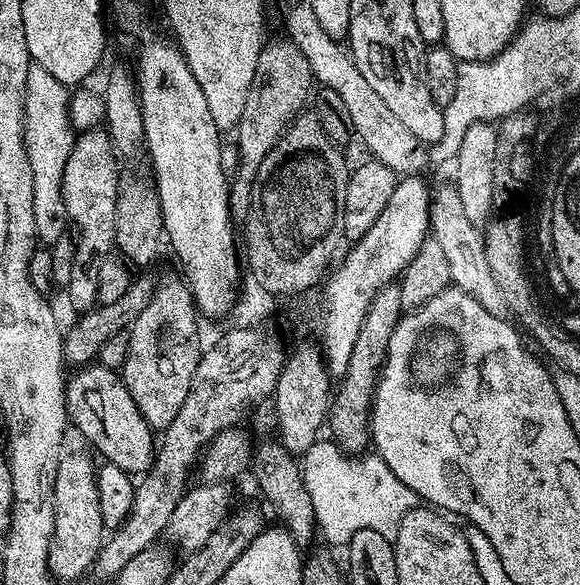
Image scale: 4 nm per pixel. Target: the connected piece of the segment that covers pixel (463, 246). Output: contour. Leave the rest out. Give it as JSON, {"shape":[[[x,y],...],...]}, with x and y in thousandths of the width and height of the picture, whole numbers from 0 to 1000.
{"shape":[[[767,311],[753,315],[757,316],[748,316],[741,326],[741,402],[762,421],[778,463],[779,487],[786,494],[805,499],[805,506],[826,513],[826,520],[833,520],[833,526],[840,526],[840,533],[847,533],[847,540],[876,545],[879,542],[878,521],[867,499],[860,499],[860,485],[853,485],[853,472],[847,467],[847,455],[840,451],[836,407],[824,381],[814,379],[805,371],[805,362],[798,357],[797,345],[791,344],[786,316],[771,318]]]}

